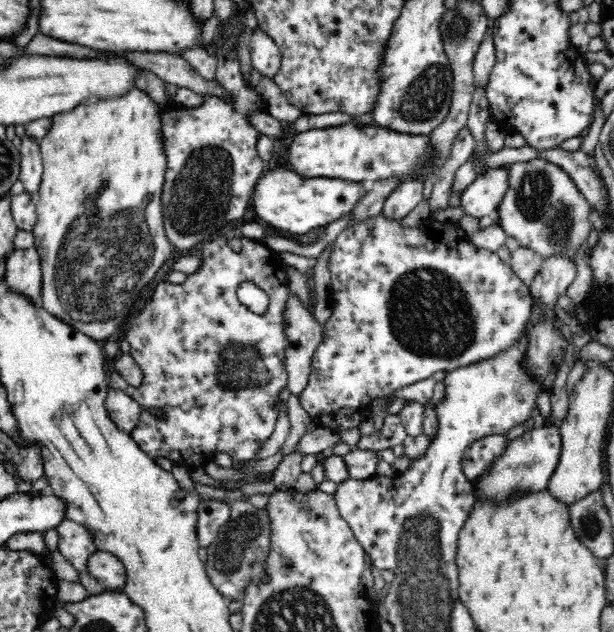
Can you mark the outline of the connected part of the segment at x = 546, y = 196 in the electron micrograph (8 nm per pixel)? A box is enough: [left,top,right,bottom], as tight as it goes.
[499,158,596,258]

